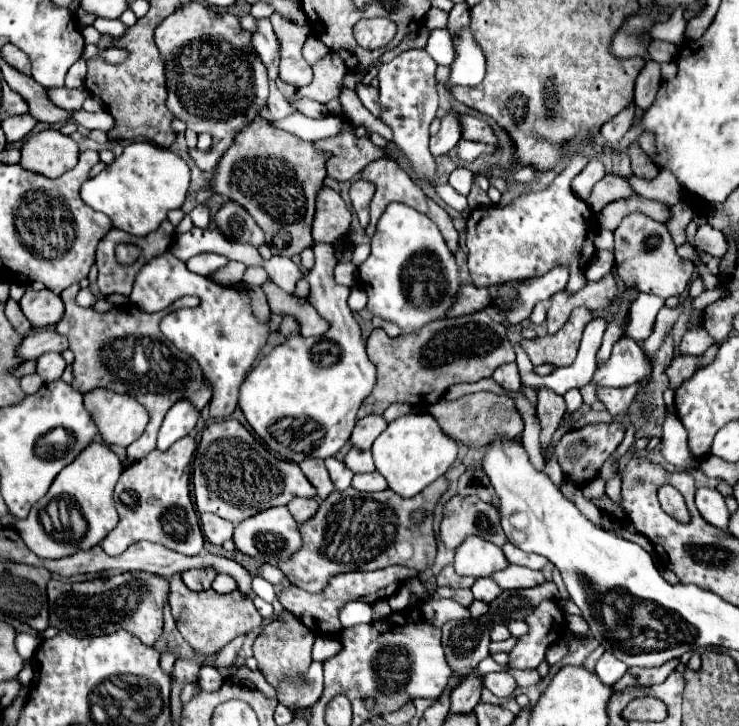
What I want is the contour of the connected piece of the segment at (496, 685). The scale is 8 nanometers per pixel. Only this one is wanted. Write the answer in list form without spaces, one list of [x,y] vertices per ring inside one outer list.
[[[508,671],[486,673],[484,675],[484,687],[490,689],[498,697],[510,697],[516,691],[516,681]]]

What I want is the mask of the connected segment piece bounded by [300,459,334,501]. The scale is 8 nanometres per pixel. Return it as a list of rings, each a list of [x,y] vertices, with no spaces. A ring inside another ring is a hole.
[[[306,459],[306,461],[300,463],[300,469],[304,471],[306,479],[316,487],[318,499],[324,501],[334,491],[334,485],[332,485],[332,481],[328,477],[324,459]]]

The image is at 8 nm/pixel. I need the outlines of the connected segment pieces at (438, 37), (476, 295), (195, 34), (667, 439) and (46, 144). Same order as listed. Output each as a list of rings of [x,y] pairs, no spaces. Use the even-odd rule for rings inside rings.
[[[446,27],[432,29],[424,49],[430,53],[430,57],[438,65],[450,65],[454,61],[454,47],[452,47],[452,41],[450,41],[450,31]]]
[[[462,285],[458,293],[458,301],[448,313],[448,317],[458,317],[458,315],[468,315],[474,311],[480,311],[492,303],[492,297],[488,289],[474,289],[474,285]]]
[[[186,3],[180,5],[170,17],[166,17],[154,31],[154,39],[160,51],[160,57],[166,67],[166,87],[168,87],[168,99],[166,107],[170,111],[184,111],[182,117],[186,125],[206,125],[208,133],[212,135],[214,143],[208,151],[196,151],[190,153],[190,157],[196,161],[196,165],[202,171],[212,171],[226,149],[232,145],[234,137],[244,129],[244,125],[250,125],[260,113],[260,109],[268,103],[268,75],[262,61],[258,61],[258,53],[254,53],[254,47],[250,45],[250,31],[242,29],[240,19],[230,13],[214,13],[200,3]]]
[[[666,413],[666,417],[664,417],[660,453],[676,469],[688,469],[698,463],[698,461],[694,461],[694,457],[688,449],[686,429],[682,427],[682,423],[678,421],[678,417],[674,413]]]
[[[46,129],[32,135],[22,145],[20,165],[46,177],[60,177],[78,163],[78,145],[58,129]]]

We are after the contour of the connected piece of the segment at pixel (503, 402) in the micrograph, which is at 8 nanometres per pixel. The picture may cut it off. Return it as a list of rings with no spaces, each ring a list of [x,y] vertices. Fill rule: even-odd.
[[[472,393],[464,395],[460,399],[448,401],[440,399],[438,403],[430,405],[430,415],[438,421],[440,429],[450,435],[452,439],[464,443],[466,447],[482,447],[488,445],[496,437],[518,437],[524,431],[524,421],[520,421],[518,413],[514,413],[514,401],[506,395],[494,395],[494,393]]]

